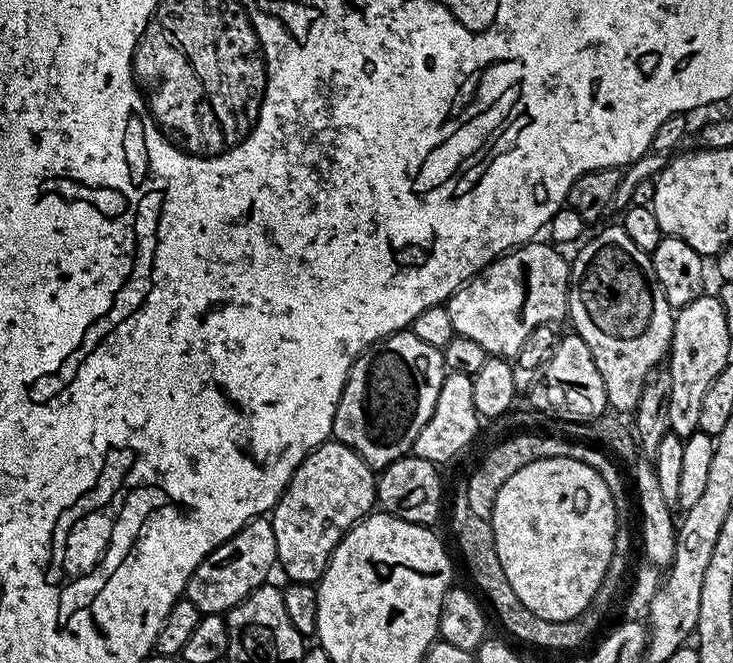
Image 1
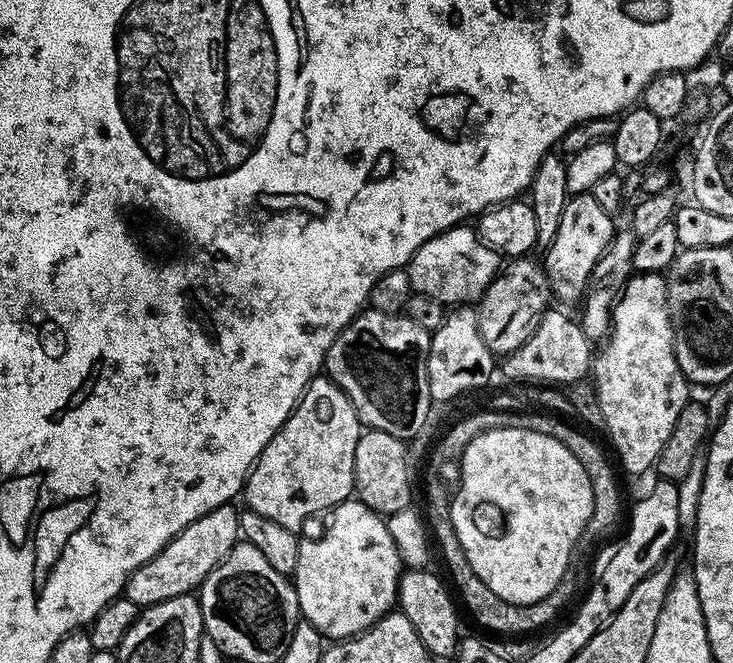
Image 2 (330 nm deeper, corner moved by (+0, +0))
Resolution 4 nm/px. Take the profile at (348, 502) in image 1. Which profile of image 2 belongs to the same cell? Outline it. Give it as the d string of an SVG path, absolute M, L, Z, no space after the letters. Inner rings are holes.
M317 374L313 376L312 381L308 383L308 389L302 393L300 400L296 403L296 409L289 414L286 422L274 434L274 438L270 438L270 442L266 442L266 450L262 450L260 459L253 466L252 471L248 473L248 481L244 483L242 500L245 500L247 507L253 512L262 514L262 518L270 518L273 522L278 522L278 526L286 526L286 530L294 533L301 531L300 527L307 522L311 516L316 516L319 512L327 513L329 510L338 507L343 500L349 499L353 495L356 487L356 479L354 478L354 446L358 446L358 438L362 431L362 425L358 414L354 410L354 406L350 402L350 398L345 394L334 381L327 375Z

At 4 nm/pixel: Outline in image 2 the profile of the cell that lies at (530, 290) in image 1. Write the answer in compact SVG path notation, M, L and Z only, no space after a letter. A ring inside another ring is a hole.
M457 226L430 238L406 265L413 293L421 292L449 306L468 306L479 301L502 272L502 257L480 239L472 226Z

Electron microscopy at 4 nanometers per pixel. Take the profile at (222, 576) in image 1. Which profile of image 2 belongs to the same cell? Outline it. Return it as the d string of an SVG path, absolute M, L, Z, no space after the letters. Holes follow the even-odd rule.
M223 504L198 518L198 522L190 522L157 556L130 574L123 595L143 610L170 598L195 593L241 539L240 512L234 509L232 504Z

